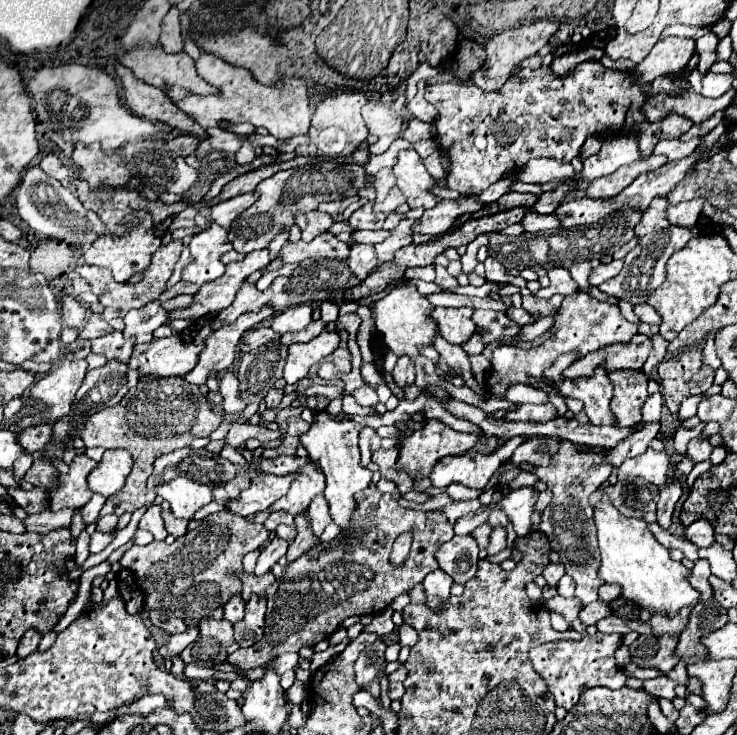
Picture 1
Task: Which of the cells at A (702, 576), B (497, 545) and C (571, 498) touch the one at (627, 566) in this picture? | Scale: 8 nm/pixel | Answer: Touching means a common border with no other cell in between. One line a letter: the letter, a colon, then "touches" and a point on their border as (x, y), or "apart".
A: touches (693, 586)
B: apart
C: touches (598, 546)

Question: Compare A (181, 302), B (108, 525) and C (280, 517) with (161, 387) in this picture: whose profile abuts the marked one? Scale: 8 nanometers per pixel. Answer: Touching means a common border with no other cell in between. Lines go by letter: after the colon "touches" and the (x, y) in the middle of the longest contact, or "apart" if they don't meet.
A: apart
B: touches (110, 513)
C: apart

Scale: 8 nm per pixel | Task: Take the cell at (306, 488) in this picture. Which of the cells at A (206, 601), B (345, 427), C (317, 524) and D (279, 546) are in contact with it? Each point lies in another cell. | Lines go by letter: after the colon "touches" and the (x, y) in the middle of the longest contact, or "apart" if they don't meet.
A: touches (254, 522)
B: touches (320, 471)
C: touches (311, 501)
D: apart

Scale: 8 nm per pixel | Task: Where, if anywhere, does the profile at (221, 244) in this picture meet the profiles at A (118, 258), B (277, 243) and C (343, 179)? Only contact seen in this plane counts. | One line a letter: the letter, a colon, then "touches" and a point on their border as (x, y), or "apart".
A: apart
B: apart
C: touches (229, 239)

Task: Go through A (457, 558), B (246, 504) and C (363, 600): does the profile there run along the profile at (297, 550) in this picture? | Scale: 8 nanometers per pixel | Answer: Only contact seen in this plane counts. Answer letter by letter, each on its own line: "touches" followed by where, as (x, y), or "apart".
A: apart
B: apart
C: touches (304, 554)

